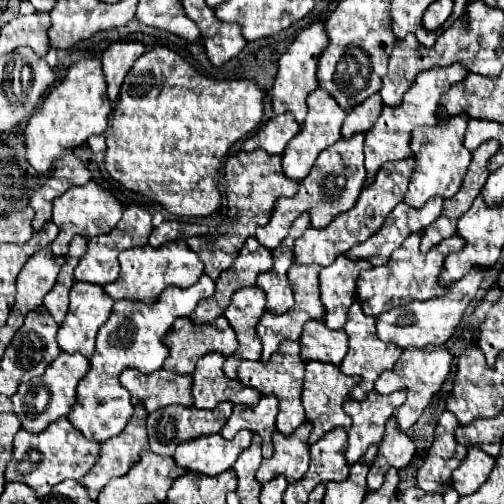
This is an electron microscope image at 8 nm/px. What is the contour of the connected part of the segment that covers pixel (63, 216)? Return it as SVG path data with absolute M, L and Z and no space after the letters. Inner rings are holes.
M91 180L89 184L85 184L81 188L69 188L69 192L65 192L65 196L59 196L57 200L53 200L53 224L57 224L57 228L59 228L59 236L51 244L53 256L55 258L65 256L69 250L69 242L75 234L81 234L85 238L109 234L121 220L121 214L123 214L121 202L109 190L101 188L97 182Z

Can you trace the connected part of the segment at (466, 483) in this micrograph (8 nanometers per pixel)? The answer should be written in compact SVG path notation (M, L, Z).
M469 448L465 460L453 470L453 488L459 496L469 496L487 480L493 470L493 456L481 452L481 448Z

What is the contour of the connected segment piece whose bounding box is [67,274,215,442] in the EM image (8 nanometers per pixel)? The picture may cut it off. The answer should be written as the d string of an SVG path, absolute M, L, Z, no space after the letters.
M201 276L199 282L187 290L167 288L161 294L161 300L153 308L145 308L145 304L129 304L129 300L121 300L113 304L113 312L109 320L101 326L97 334L95 352L89 360L91 370L77 386L77 402L73 404L67 420L87 438L95 442L105 442L111 436L123 432L125 424L134 414L129 392L123 388L118 380L119 374L127 368L135 368L143 374L151 374L161 368L165 356L169 356L161 338L167 336L169 326L181 316L189 316L197 302L203 298L213 296L215 282L209 276Z

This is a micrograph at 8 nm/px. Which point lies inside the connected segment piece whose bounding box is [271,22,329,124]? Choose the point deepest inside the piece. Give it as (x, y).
(296, 69)

